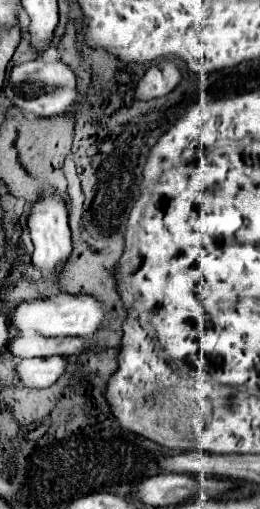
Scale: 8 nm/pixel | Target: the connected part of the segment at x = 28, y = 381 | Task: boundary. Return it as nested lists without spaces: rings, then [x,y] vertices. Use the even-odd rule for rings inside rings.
[[[64,357],[20,359],[16,363],[16,377],[24,387],[50,387],[66,369]]]

